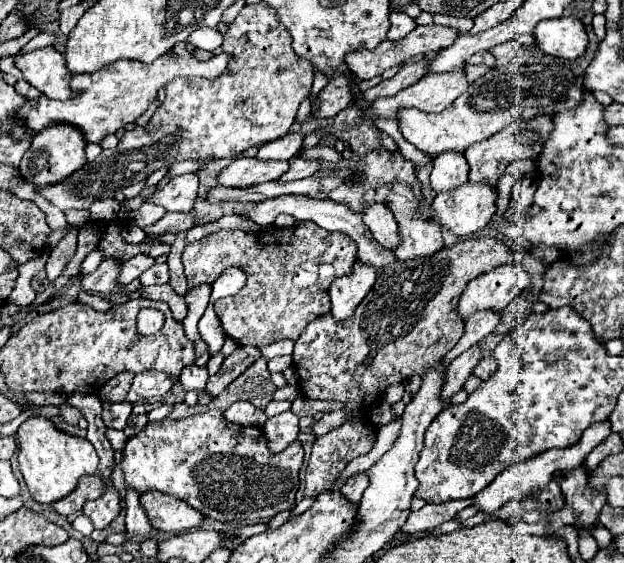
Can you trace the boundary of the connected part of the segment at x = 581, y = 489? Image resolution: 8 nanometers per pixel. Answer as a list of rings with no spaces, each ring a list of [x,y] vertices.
[[[581,464],[577,470],[569,470],[565,474],[553,474],[557,484],[561,486],[567,506],[575,508],[579,512],[579,528],[593,530],[599,518],[599,510],[605,506],[607,496],[603,490],[593,490],[589,484],[591,472]]]

